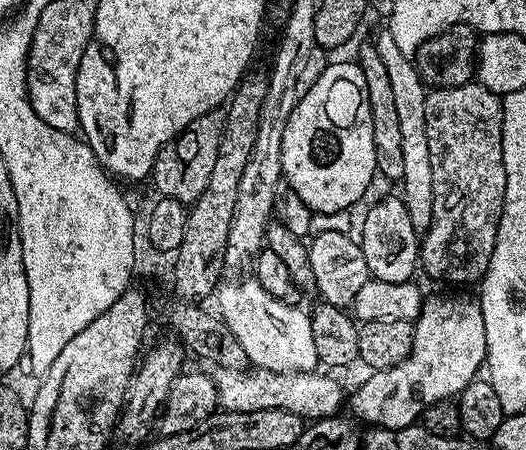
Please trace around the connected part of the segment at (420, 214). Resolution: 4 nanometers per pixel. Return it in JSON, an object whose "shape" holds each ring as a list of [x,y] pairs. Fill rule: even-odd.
{"shape":[[[382,30],[373,46],[388,70],[388,82],[392,82],[392,99],[396,105],[396,115],[400,121],[400,151],[404,157],[404,178],[400,182],[400,198],[408,210],[408,222],[415,233],[425,234],[432,222],[432,154],[428,154],[428,122],[424,119],[427,85],[423,84],[418,66],[411,57],[400,51],[392,34]]]}

